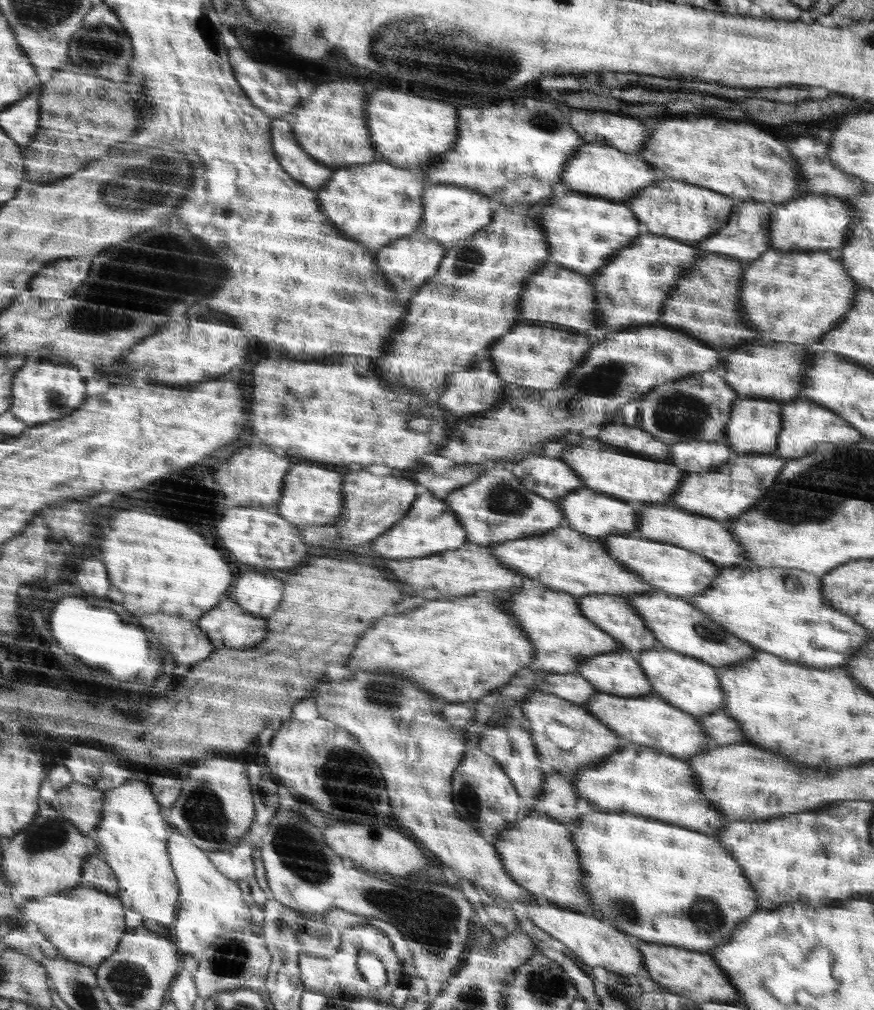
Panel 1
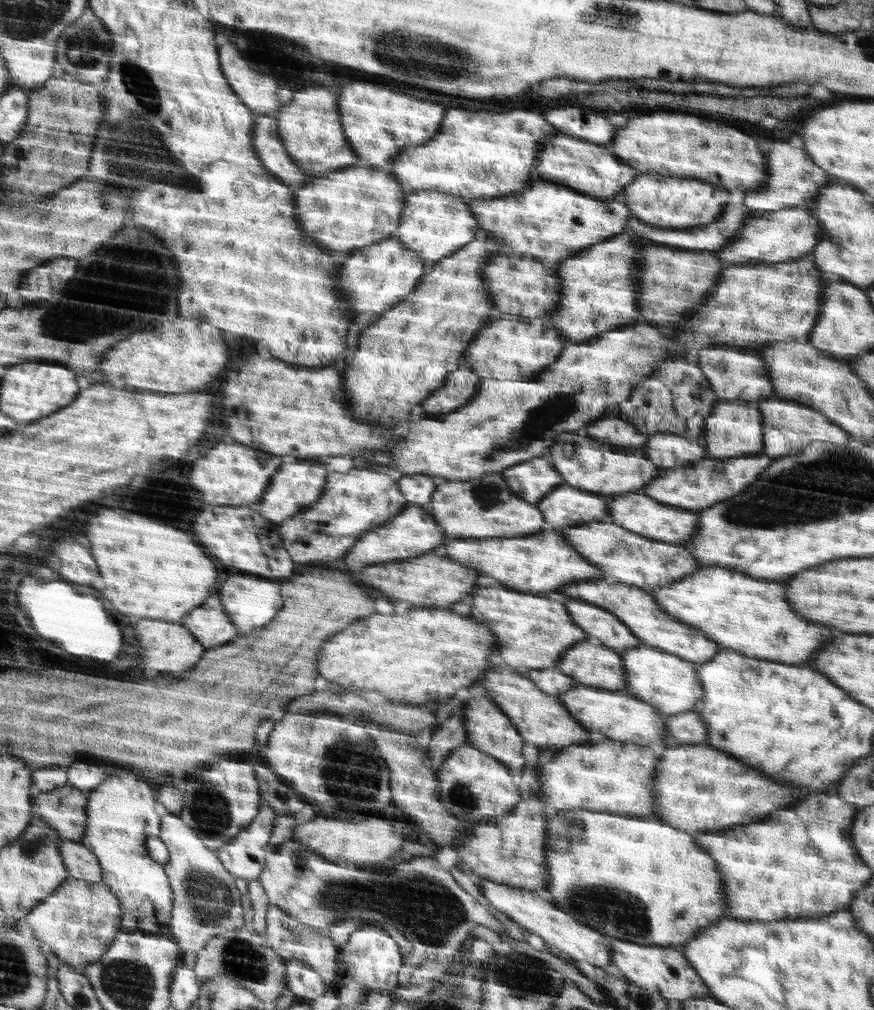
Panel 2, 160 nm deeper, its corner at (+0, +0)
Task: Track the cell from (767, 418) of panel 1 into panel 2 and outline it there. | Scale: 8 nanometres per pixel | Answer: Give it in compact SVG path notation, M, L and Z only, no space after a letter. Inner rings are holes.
M718 401L705 421L704 436L701 438L705 445L705 457L732 459L762 452L765 421L758 401Z

